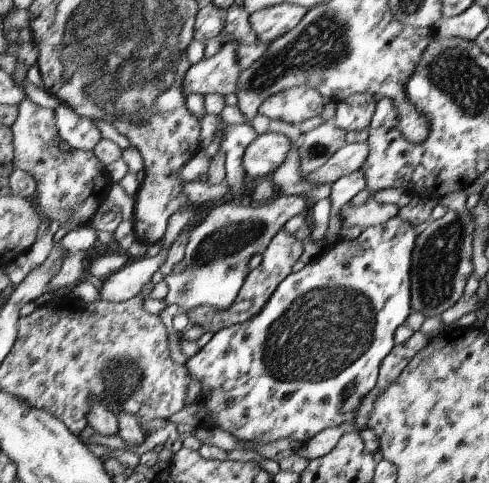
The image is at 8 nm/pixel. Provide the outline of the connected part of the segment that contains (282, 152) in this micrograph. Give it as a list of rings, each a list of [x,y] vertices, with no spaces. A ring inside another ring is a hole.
[[[259,134],[247,148],[243,154],[243,170],[247,176],[259,178],[259,176],[267,176],[271,178],[271,174],[279,168],[279,164],[285,160],[289,152],[289,140],[285,134]]]

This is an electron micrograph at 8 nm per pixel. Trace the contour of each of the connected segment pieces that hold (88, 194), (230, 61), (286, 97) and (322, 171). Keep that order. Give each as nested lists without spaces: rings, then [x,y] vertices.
[[[27,96],[23,98],[23,102],[17,104],[17,120],[11,126],[11,134],[13,166],[15,170],[25,170],[33,176],[37,184],[37,194],[33,196],[33,202],[39,210],[39,216],[57,222],[61,228],[67,228],[69,232],[87,226],[101,200],[105,200],[111,186],[105,166],[99,162],[99,158],[93,152],[83,150],[61,152],[55,146],[55,140],[59,140],[55,112],[33,104]]]
[[[223,40],[221,50],[209,58],[199,60],[197,64],[189,66],[185,78],[183,78],[183,94],[235,94],[237,92],[237,78],[241,74],[239,62],[235,58],[235,48],[239,42],[235,40]]]
[[[299,86],[267,98],[257,112],[259,116],[297,126],[303,120],[321,114],[323,108],[325,108],[325,100],[315,88]]]
[[[361,142],[361,144],[345,144],[335,156],[331,156],[331,160],[329,162],[325,162],[323,166],[319,166],[313,174],[309,174],[307,178],[301,178],[301,180],[307,180],[307,182],[319,182],[319,184],[325,184],[325,182],[329,182],[329,184],[333,184],[335,180],[339,180],[339,178],[343,178],[343,176],[349,176],[349,174],[353,174],[353,172],[359,172],[361,168],[363,168],[363,162],[367,160],[367,156],[369,156],[369,142]]]

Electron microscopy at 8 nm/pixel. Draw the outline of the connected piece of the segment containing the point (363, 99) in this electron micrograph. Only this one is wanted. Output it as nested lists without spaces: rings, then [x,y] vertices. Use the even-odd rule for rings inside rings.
[[[371,94],[347,96],[339,104],[335,104],[337,110],[335,110],[335,116],[331,118],[331,122],[345,132],[363,130],[371,124],[375,104],[377,104],[377,98],[373,98]]]

